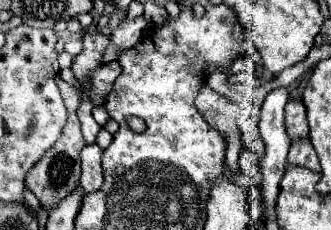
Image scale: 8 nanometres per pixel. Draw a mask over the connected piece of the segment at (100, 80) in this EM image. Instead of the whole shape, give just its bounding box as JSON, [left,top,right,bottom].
[91,60,121,104]

